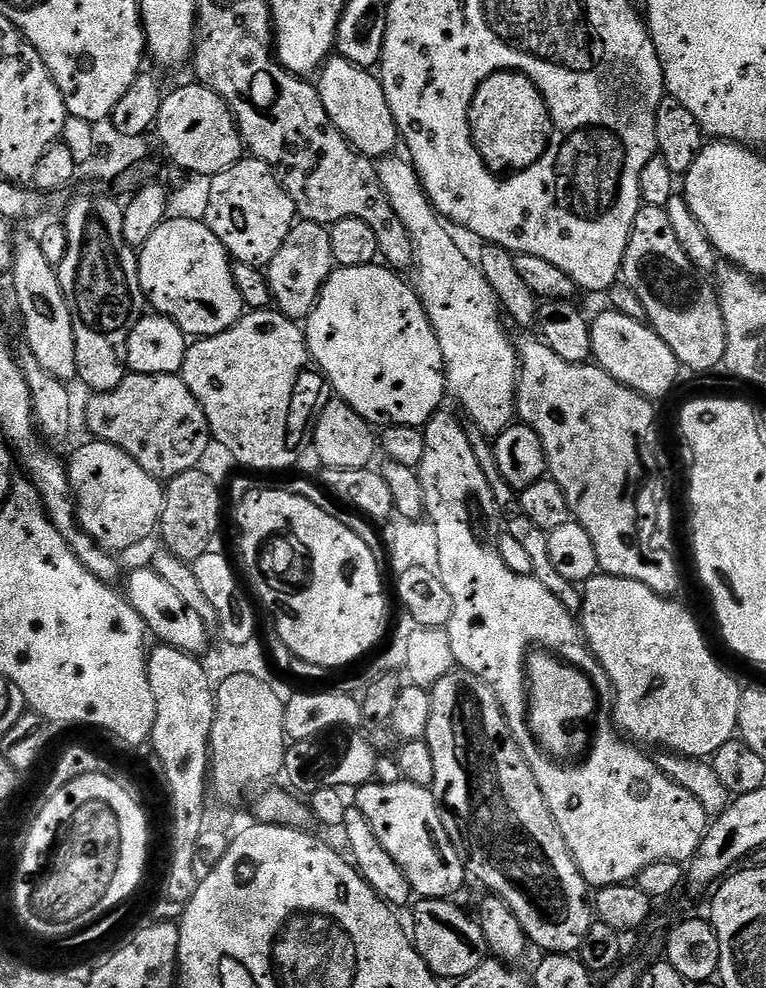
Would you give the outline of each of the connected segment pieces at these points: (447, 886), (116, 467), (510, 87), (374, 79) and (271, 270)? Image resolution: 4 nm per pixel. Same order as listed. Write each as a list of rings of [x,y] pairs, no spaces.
[[[397,779],[397,784],[369,782],[355,789],[354,807],[366,814],[366,822],[374,829],[374,838],[382,842],[390,858],[402,866],[417,897],[442,900],[455,897],[455,892],[466,881],[464,864],[460,861],[446,826],[442,826],[442,814],[431,788],[409,784]]]
[[[89,439],[89,444],[76,448],[72,457],[67,457],[68,481],[72,487],[72,498],[76,502],[79,526],[94,544],[100,545],[109,554],[121,554],[127,548],[140,544],[151,532],[155,533],[160,527],[162,506],[164,505],[165,485],[155,476],[146,474],[126,450],[114,446],[105,440]]]
[[[496,72],[476,88],[468,111],[472,144],[492,172],[524,171],[540,160],[553,131],[548,107],[531,79],[521,72]]]
[[[333,54],[325,60],[315,86],[322,98],[322,106],[326,106],[326,114],[330,114],[330,122],[356,151],[373,158],[391,156],[397,151],[401,143],[400,132],[396,128],[394,114],[390,114],[390,102],[386,102],[379,75]]]
[[[309,220],[293,224],[290,234],[283,242],[281,249],[278,250],[277,254],[266,266],[268,285],[270,286],[272,299],[277,311],[297,322],[307,319],[320,295],[321,286],[331,276],[335,264],[330,250],[330,234],[325,225],[315,224]]]

